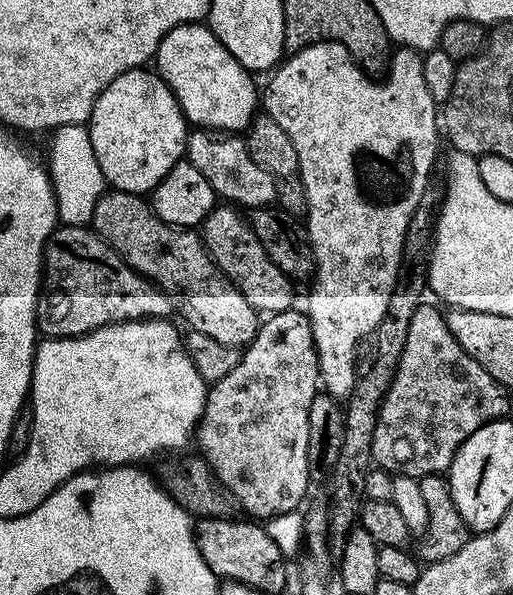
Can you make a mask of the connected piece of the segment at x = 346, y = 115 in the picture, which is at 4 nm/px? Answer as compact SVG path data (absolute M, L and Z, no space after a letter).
M336 41L305 45L291 56L289 61L281 60L275 66L268 90L262 93L262 109L290 135L290 143L294 143L298 155L308 217L306 228L315 257L316 282L306 312L318 351L320 385L327 396L347 399L358 376L356 348L388 314L390 295L400 276L400 256L408 224L430 189L428 180L436 161L438 106L426 87L426 75L422 75L424 58L417 50L397 48L382 79L373 79L365 73L348 54L348 48Z

